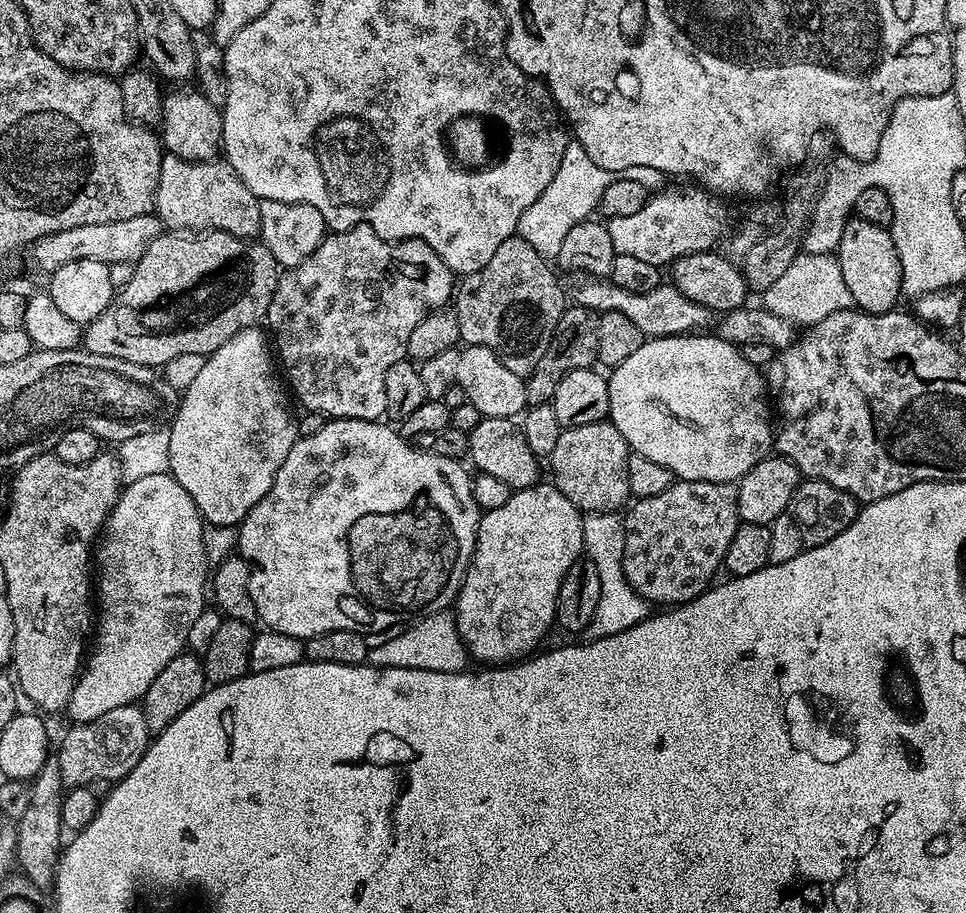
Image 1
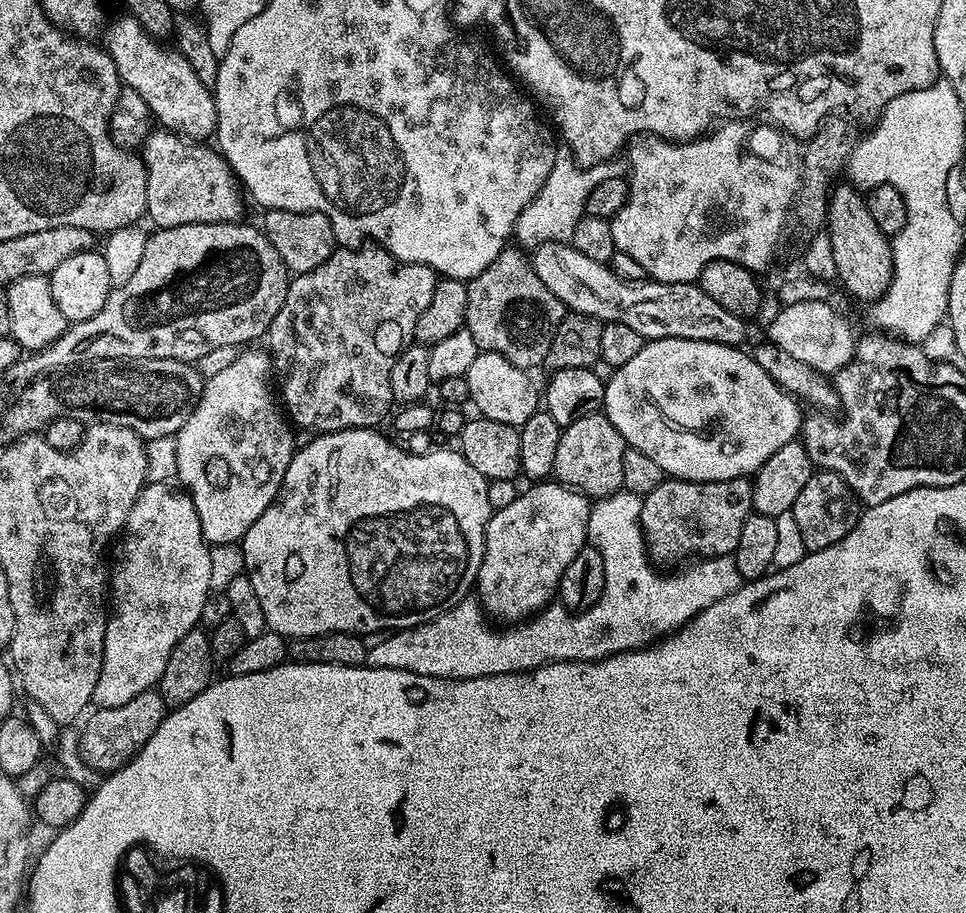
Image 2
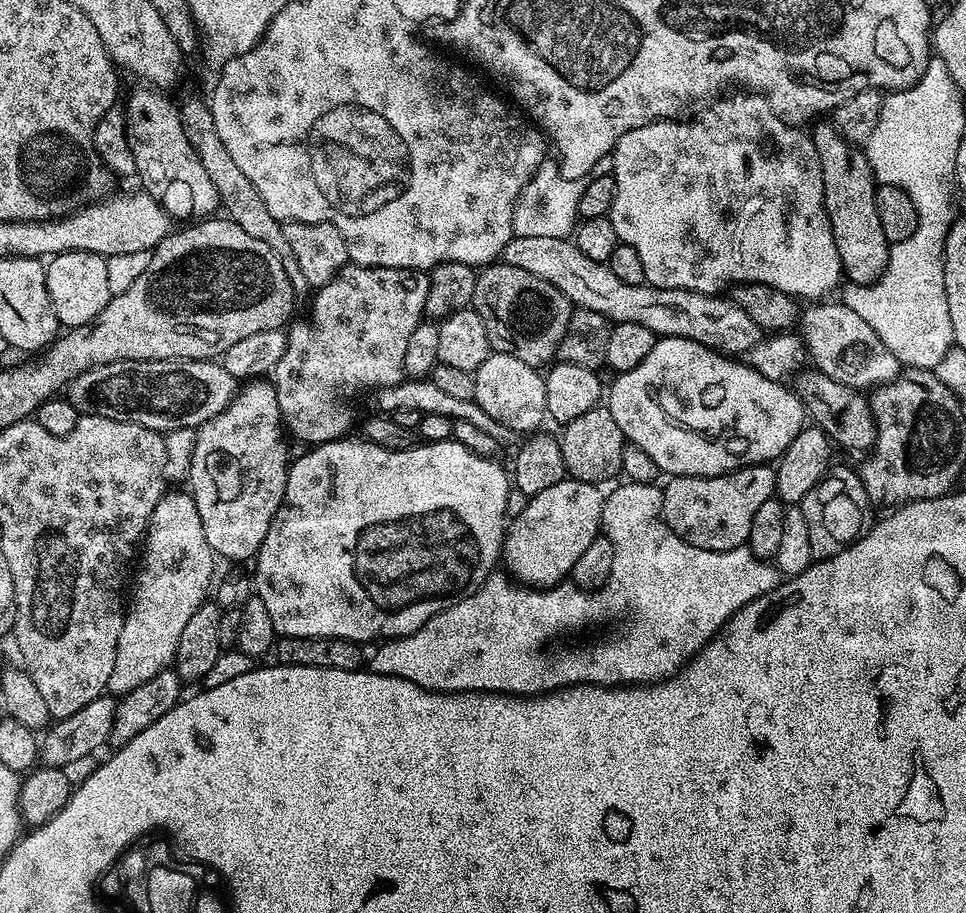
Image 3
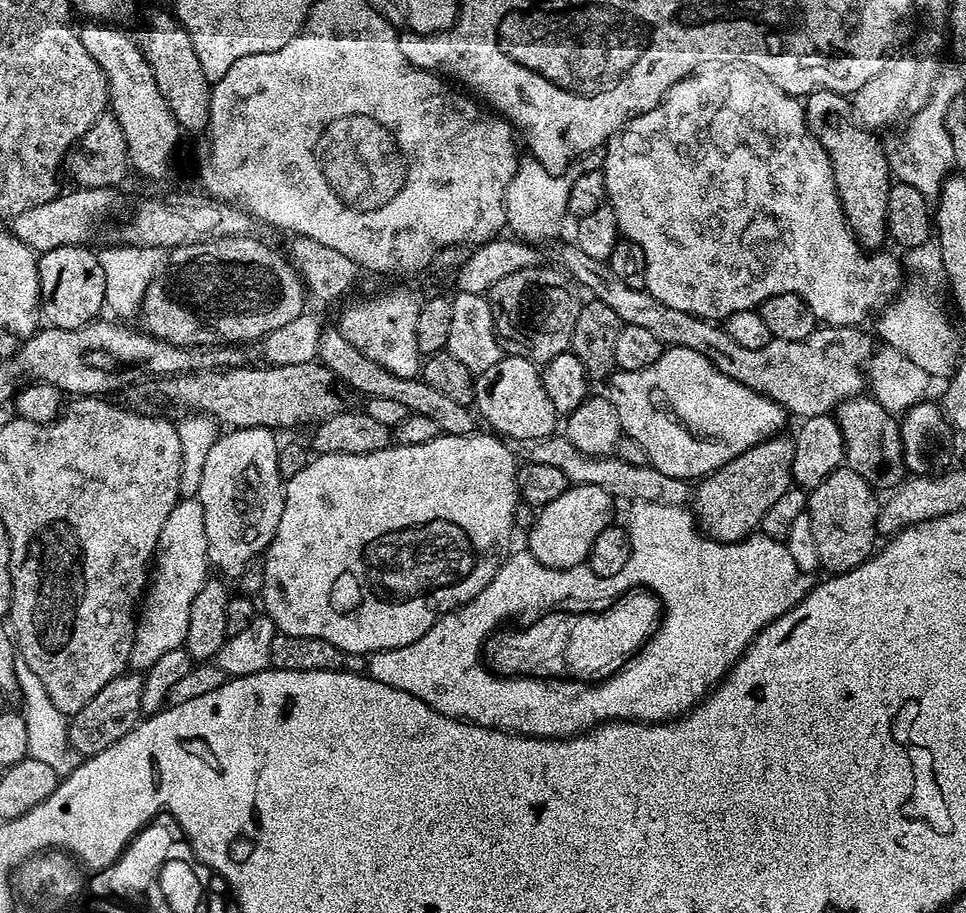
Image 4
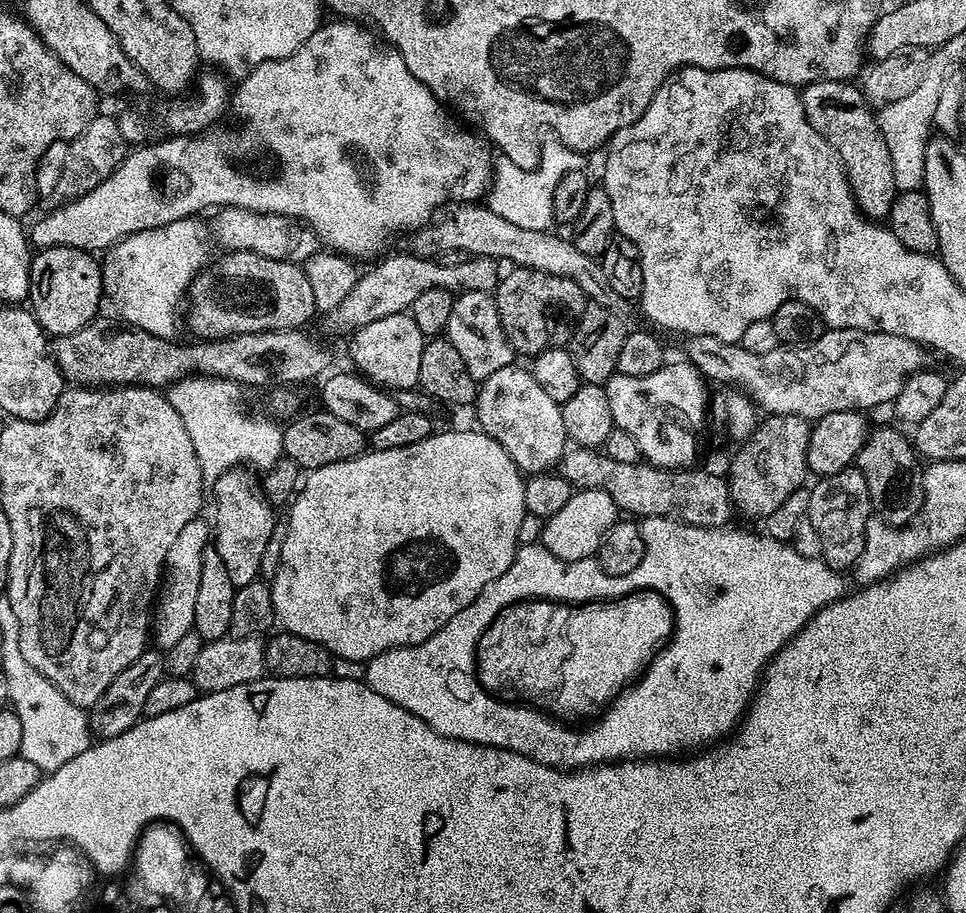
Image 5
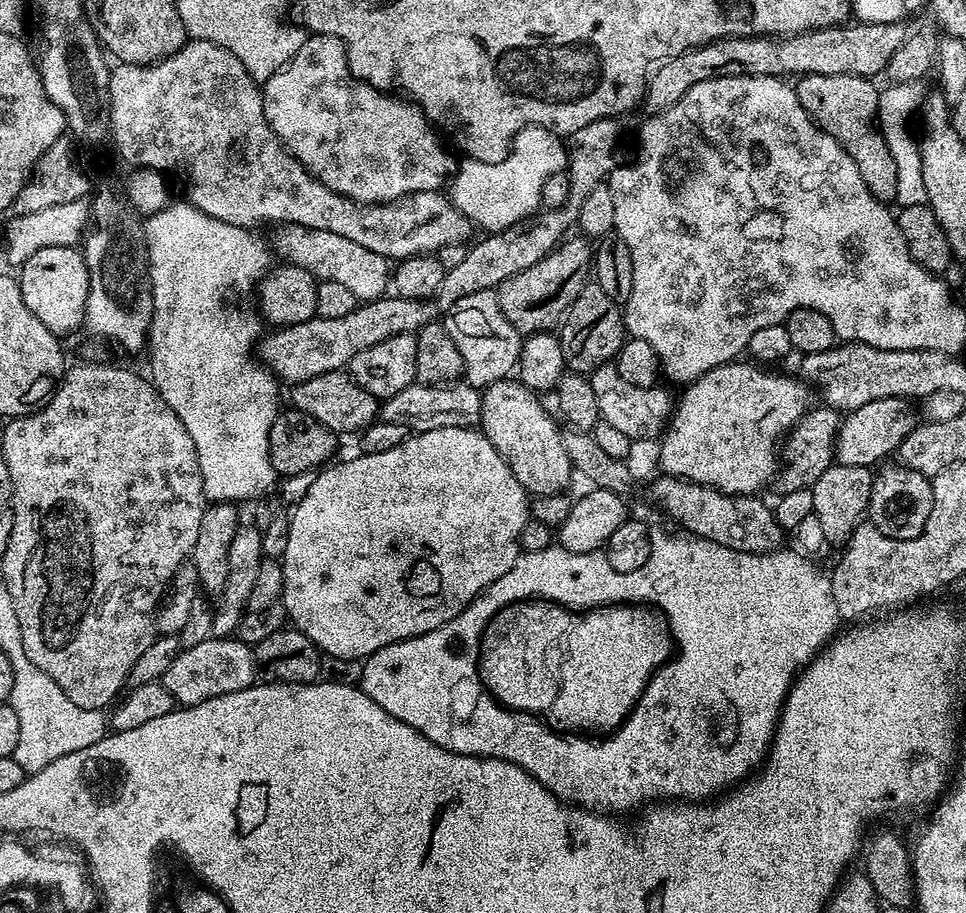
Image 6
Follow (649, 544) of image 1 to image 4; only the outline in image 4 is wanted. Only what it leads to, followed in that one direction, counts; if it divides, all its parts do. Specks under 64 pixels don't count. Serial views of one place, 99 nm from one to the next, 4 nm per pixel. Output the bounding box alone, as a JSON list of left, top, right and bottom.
[690,435,794,544]

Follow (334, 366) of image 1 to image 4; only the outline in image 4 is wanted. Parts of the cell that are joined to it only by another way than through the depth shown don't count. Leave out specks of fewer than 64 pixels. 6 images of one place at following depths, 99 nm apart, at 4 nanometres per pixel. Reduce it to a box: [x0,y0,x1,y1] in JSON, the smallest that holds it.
[338,288,422,378]

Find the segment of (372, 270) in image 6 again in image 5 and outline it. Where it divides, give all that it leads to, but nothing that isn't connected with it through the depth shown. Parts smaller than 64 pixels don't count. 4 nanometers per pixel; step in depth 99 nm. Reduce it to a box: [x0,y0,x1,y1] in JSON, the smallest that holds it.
[210,208,322,266]

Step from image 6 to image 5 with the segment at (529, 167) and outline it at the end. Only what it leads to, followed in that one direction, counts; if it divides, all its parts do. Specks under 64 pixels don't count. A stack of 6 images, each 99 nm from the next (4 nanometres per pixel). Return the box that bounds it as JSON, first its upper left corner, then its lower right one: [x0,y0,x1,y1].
[486,138,585,231]

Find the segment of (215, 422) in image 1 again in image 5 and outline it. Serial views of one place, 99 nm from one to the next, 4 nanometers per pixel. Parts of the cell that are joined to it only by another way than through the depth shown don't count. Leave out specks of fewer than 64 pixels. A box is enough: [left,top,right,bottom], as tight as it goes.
[214,468,278,588]

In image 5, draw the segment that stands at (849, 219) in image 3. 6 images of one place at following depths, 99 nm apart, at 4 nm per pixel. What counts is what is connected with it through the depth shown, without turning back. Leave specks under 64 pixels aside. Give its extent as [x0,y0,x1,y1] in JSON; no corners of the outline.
[800,80,898,221]

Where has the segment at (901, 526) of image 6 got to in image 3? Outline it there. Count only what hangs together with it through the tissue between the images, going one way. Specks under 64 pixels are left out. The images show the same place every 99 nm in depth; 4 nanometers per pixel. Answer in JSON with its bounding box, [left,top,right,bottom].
[794,370,876,453]

